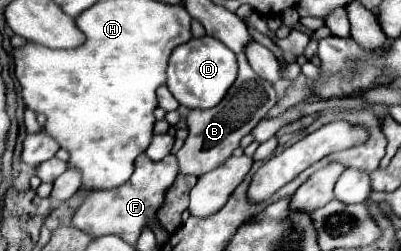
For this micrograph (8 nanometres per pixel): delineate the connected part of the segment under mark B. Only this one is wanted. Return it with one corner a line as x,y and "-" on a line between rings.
243,53
237,55
237,61
239,61
239,75
235,79
235,83
231,85
231,89
227,91
225,99
219,105
215,105
213,109
207,109
207,111
195,109
187,115
189,137
185,139
185,145
181,147
181,151
177,153
179,173
201,177
207,171
213,171
215,167
225,163
233,155
233,151
239,147
239,141
247,133
251,133
251,129
261,119
265,119
269,109
277,103
273,85
257,77
257,73
251,69
251,65

